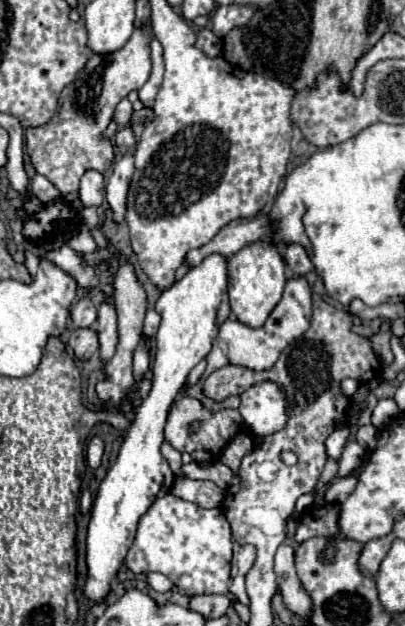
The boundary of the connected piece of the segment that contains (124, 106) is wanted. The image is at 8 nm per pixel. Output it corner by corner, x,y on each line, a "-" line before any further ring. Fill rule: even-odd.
123,98
119,104
117,104
117,110
115,110
115,116
113,120
117,120
119,128
125,128
129,122
131,122
131,116
133,116
133,106
127,98

